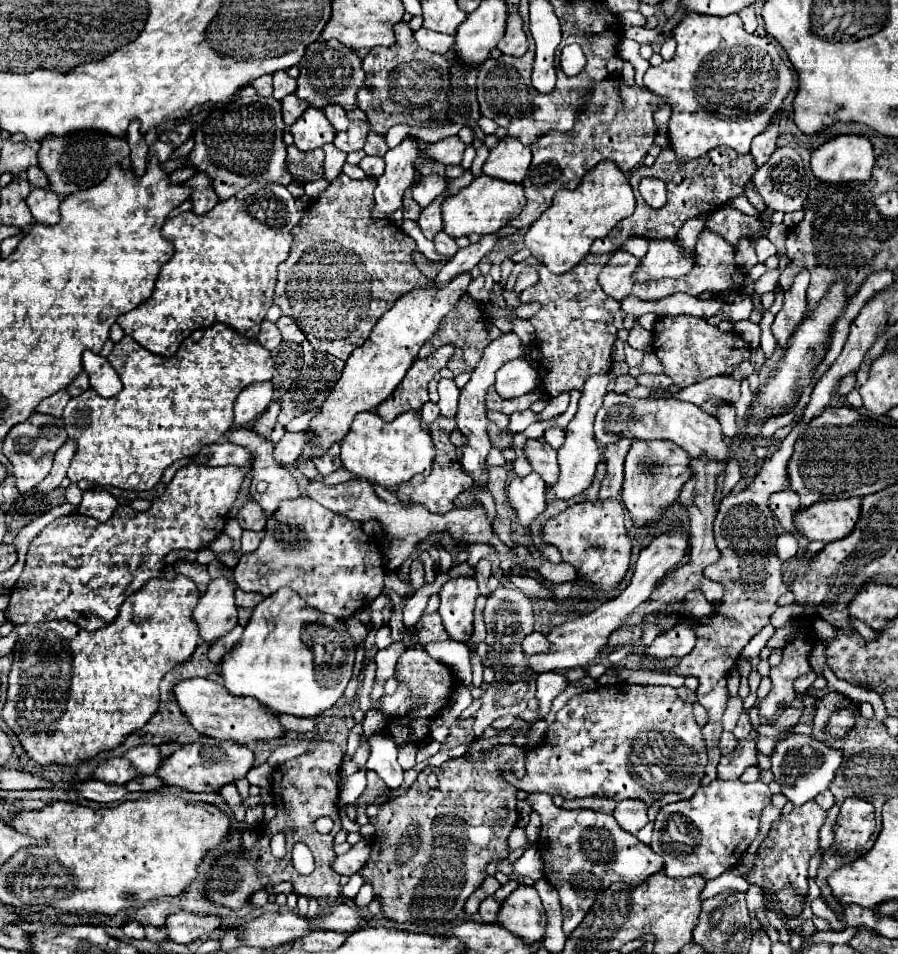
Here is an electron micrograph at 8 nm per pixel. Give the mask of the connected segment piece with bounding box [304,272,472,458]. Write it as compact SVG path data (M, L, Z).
M462 272L444 286L436 286L434 282L430 282L424 288L414 288L406 292L394 302L394 306L376 322L376 326L370 332L370 338L362 346L358 346L346 360L342 378L336 382L332 394L322 404L320 414L312 420L308 428L310 432L320 436L320 448L314 448L312 442L308 442L304 448L304 456L314 458L334 442L340 442L350 430L350 424L358 412L376 408L394 392L394 388L402 382L408 368L416 360L420 346L434 336L442 318L456 306L470 282L472 274Z

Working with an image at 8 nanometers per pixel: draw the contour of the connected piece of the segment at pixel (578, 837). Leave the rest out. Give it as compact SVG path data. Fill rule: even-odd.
M528 794L528 802L542 818L538 850L544 860L544 874L560 894L564 934L572 934L582 924L596 896L610 884L626 882L634 886L664 866L662 856L658 856L648 844L640 842L634 834L624 832L612 814L588 808L564 810L556 804L548 804L546 794Z

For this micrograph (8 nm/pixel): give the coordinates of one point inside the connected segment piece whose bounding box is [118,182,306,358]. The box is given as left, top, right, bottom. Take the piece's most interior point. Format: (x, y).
(224, 269)

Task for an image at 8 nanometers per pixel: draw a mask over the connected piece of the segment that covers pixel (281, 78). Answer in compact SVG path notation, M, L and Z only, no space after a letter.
M276 72L274 74L274 98L282 100L284 96L292 94L296 90L296 80L290 78L286 72Z

